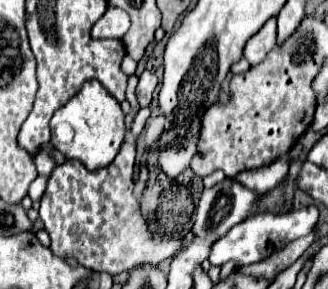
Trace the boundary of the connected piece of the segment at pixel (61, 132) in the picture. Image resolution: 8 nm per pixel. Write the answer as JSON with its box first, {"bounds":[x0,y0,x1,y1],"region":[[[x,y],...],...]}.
{"bounds":[51,80,125,170],"region":[[[87,80],[51,118],[51,146],[61,150],[65,158],[83,162],[89,170],[107,166],[125,138],[125,120],[119,102],[105,90],[99,80]]]}

